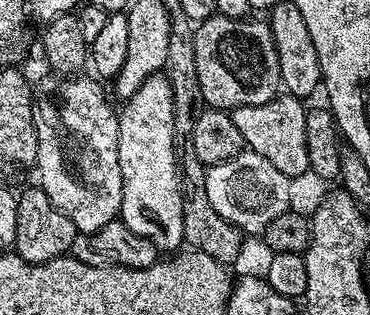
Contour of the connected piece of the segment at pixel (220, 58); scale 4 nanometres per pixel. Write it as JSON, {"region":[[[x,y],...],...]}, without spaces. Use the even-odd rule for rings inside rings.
{"region":[[[212,16],[194,27],[200,99],[208,107],[233,111],[279,97],[283,81],[273,32],[266,21]]]}

